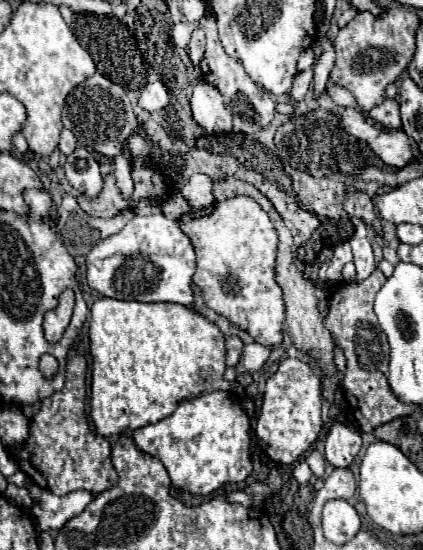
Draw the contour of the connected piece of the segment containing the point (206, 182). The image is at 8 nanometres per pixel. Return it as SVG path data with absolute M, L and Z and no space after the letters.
M194 174L184 182L184 186L180 188L180 194L186 198L192 210L202 210L206 206L212 206L214 204L212 178L204 174Z

